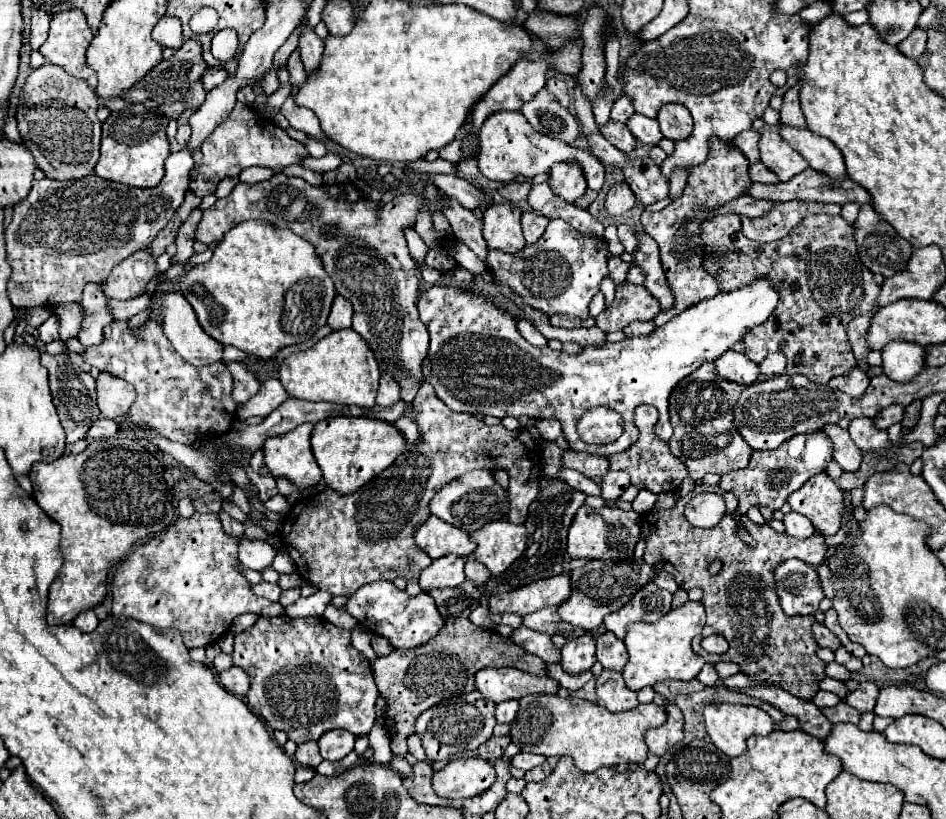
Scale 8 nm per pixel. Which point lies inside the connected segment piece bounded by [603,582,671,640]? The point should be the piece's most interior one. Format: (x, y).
(649, 604)

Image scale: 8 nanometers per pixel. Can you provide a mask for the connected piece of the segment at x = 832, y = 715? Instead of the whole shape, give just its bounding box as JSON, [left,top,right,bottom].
[823,702,861,724]

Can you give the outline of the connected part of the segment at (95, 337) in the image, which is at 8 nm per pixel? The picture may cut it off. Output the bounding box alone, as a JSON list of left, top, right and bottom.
[79,282,115,346]

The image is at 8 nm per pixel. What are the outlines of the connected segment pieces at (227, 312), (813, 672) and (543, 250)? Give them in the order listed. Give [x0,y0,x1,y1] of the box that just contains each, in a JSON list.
[[179,220,335,360],[641,484,827,700],[487,220,609,320]]

